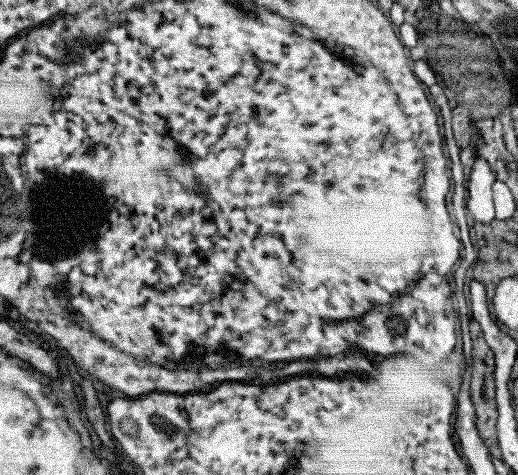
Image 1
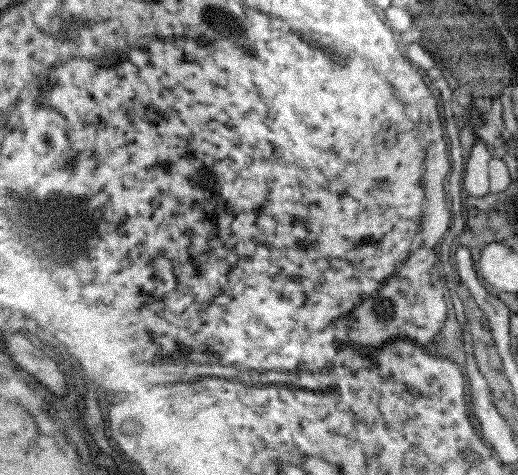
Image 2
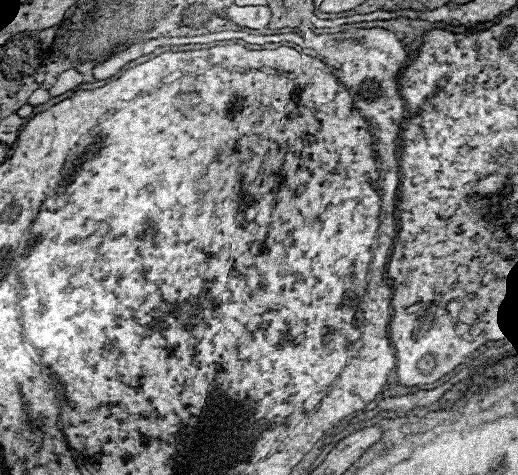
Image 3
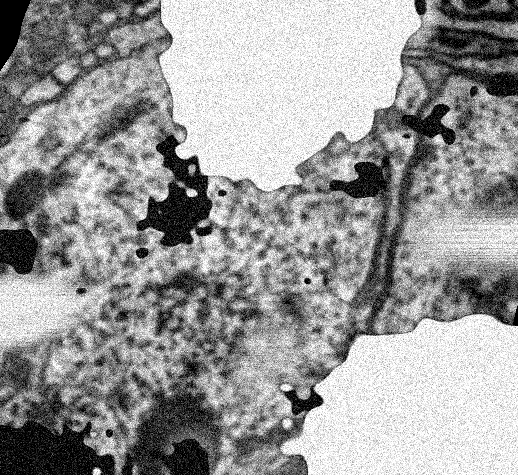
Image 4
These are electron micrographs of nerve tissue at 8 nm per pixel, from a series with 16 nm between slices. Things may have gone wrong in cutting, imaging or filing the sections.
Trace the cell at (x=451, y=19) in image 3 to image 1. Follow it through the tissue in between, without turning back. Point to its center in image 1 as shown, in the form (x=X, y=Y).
(x=474, y=451)

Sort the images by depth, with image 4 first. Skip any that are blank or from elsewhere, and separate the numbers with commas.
4, 1, 2, 3

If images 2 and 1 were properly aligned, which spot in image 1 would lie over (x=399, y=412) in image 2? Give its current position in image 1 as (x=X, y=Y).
(x=411, y=450)

